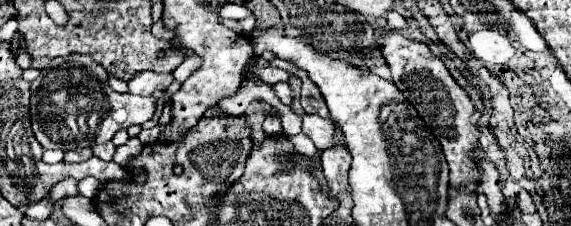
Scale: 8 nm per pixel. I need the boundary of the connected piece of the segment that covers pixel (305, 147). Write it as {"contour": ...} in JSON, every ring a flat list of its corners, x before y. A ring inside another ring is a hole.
{"contour":[[299,133,299,135,295,135,295,137,289,137,289,141,295,145,297,153,303,155,303,157,307,157,307,155,317,155,317,153,319,153,319,149,317,149,317,147,309,141,309,137,305,137,303,133]]}

